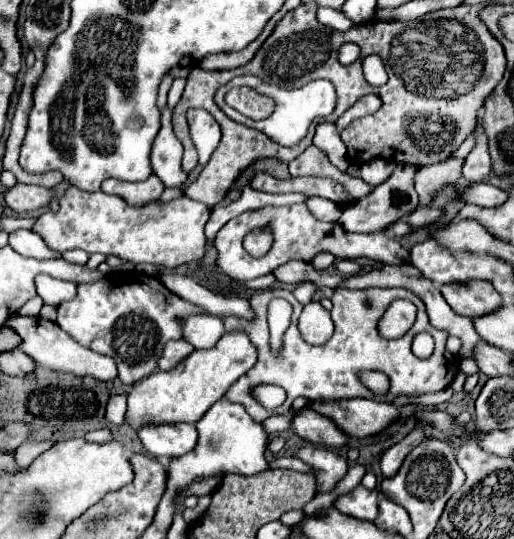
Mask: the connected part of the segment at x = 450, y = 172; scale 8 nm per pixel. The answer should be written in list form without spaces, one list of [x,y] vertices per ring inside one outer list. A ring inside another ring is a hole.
[[[447,159],[437,165],[419,167],[415,175],[415,189],[419,204],[427,207],[443,185],[455,185],[461,175],[463,159]]]

